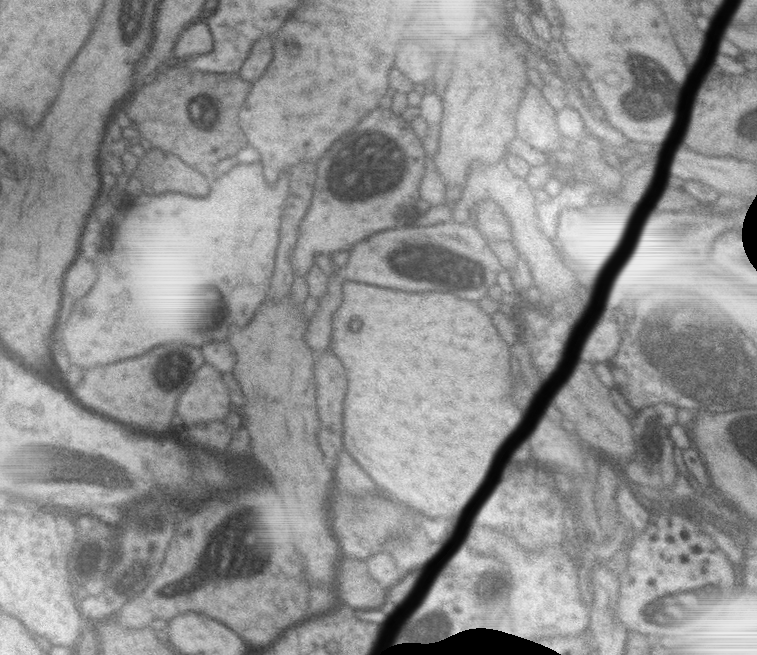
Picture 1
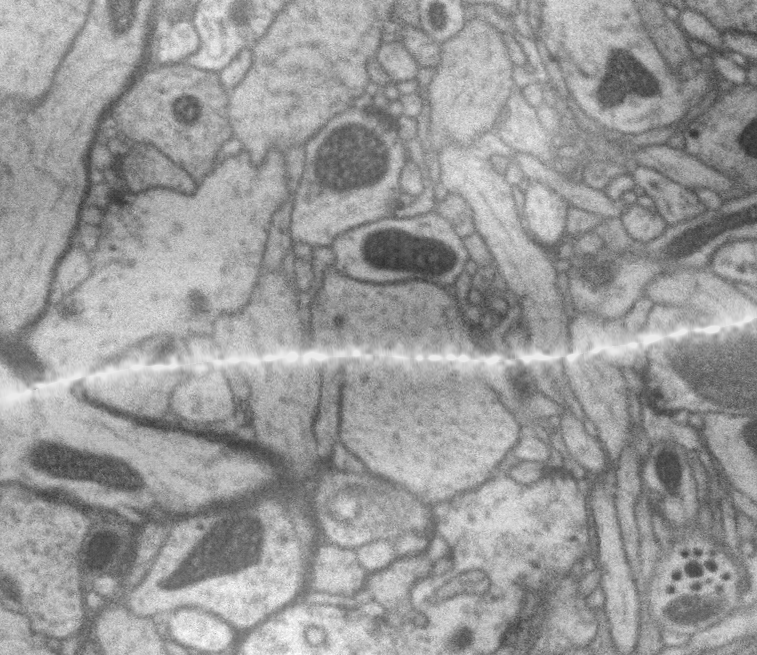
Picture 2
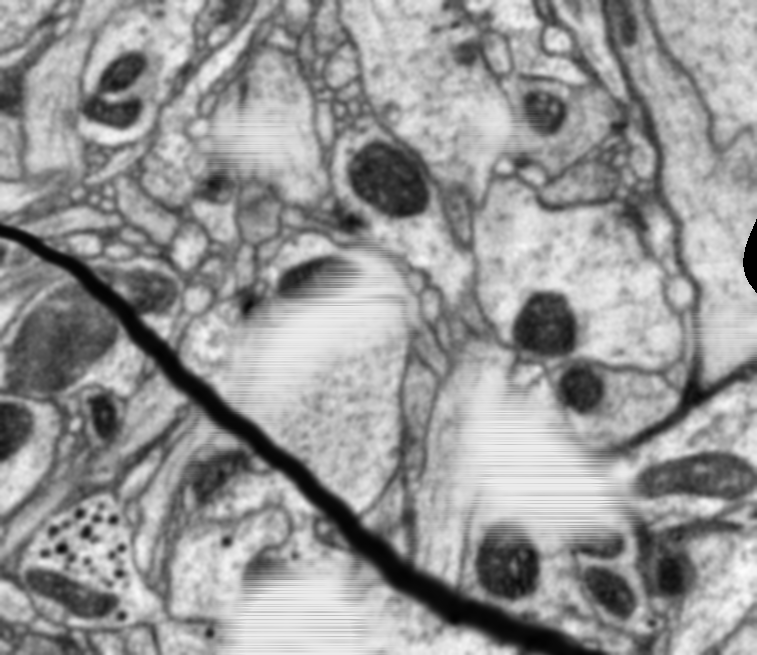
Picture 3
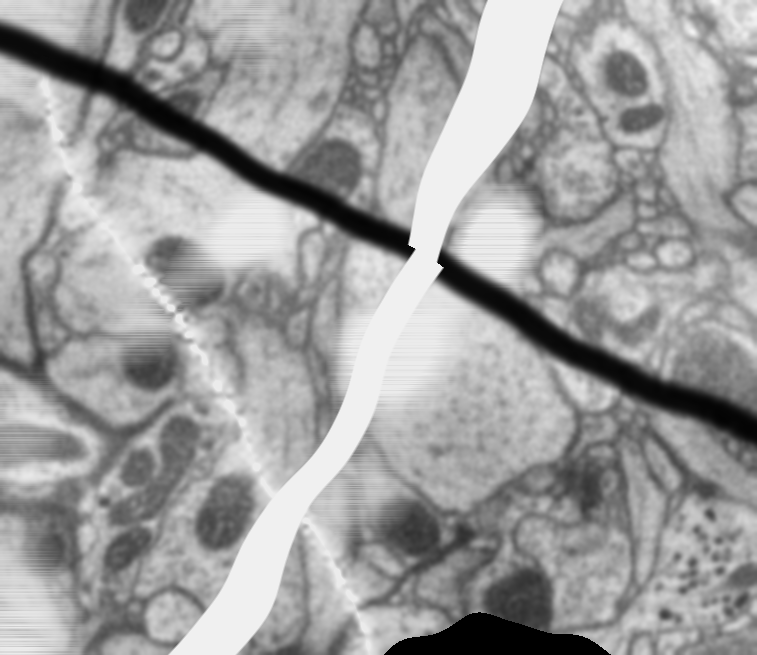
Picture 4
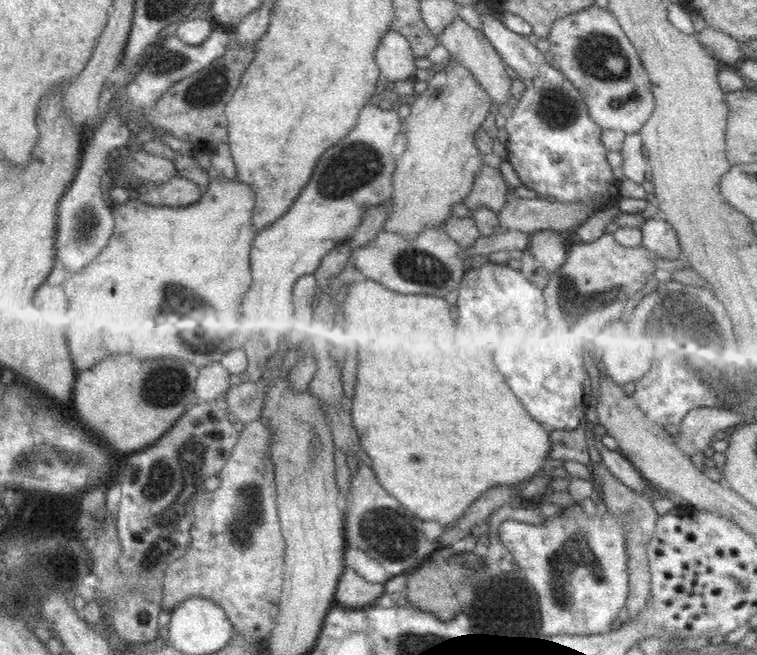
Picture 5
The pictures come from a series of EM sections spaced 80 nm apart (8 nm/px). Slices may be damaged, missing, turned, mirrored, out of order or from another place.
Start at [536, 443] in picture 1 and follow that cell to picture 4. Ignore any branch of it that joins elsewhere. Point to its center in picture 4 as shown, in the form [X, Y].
[648, 509]

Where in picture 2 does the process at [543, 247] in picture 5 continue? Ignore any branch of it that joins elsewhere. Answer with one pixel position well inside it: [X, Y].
[546, 211]

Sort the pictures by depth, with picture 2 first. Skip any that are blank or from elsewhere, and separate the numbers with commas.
2, 1, 3, 4, 5

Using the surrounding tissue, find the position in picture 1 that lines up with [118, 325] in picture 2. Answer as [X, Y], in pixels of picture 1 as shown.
[131, 327]

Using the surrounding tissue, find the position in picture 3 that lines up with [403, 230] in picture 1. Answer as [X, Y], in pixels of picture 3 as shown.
[353, 240]

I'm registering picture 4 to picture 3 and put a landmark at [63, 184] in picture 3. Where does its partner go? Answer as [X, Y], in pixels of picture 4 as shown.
[687, 188]

